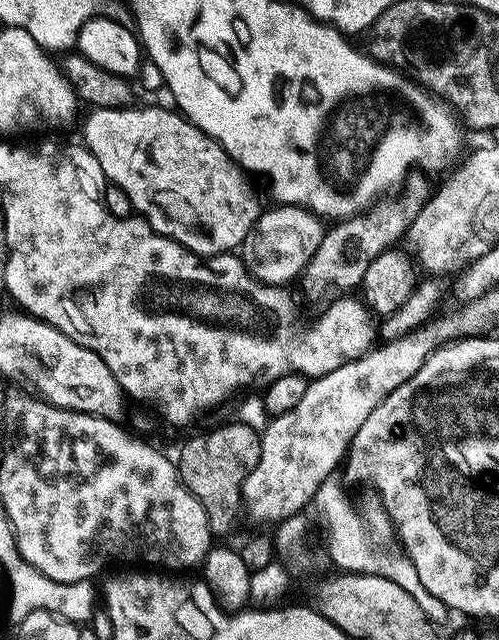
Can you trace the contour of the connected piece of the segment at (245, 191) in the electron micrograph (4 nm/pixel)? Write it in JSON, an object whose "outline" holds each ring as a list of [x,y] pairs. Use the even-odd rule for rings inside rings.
{"outline":[[[132,105],[123,108],[94,108],[90,113],[91,116],[83,123],[83,139],[87,150],[93,153],[93,157],[97,157],[97,161],[103,170],[104,180],[108,184],[115,184],[125,191],[125,195],[132,202],[132,209],[136,216],[142,217],[146,223],[158,235],[169,237],[173,241],[177,241],[185,249],[189,249],[194,255],[225,255],[234,252],[236,249],[242,248],[246,234],[253,229],[253,225],[258,221],[261,212],[259,199],[255,196],[255,191],[251,188],[248,176],[245,174],[239,164],[233,162],[229,157],[229,153],[221,146],[213,137],[209,137],[197,125],[193,125],[178,110],[170,109],[166,111],[163,107],[139,107]]]}

